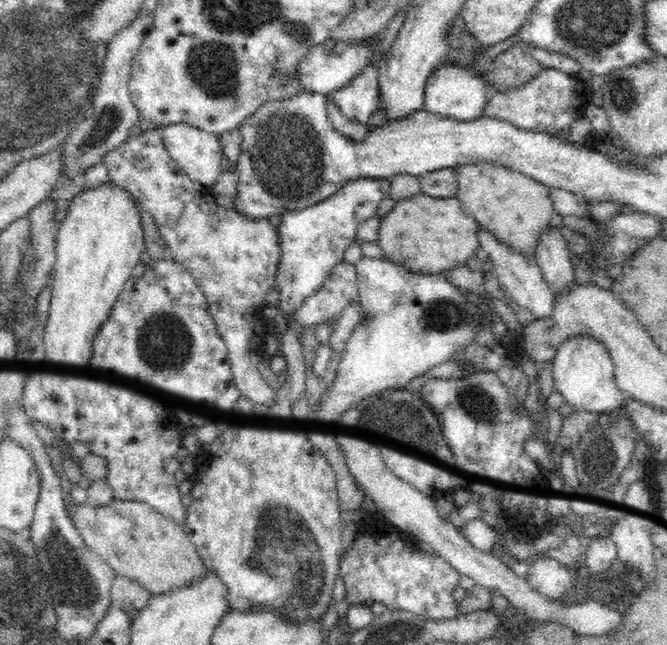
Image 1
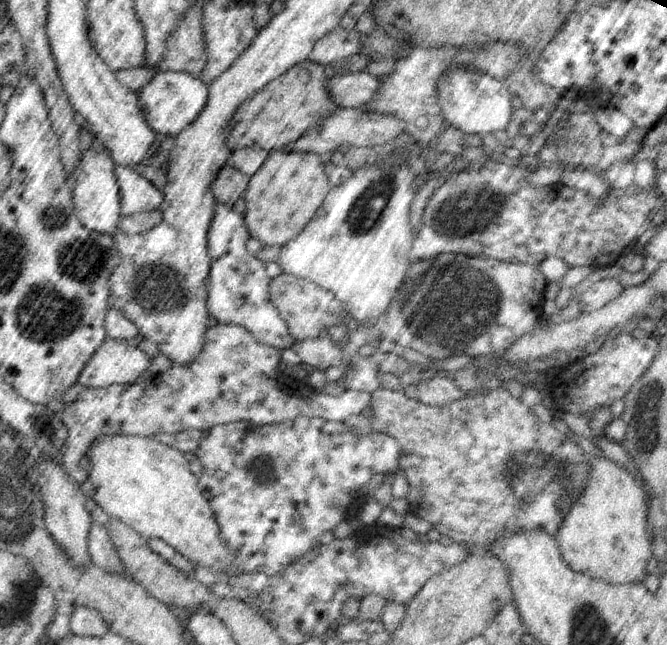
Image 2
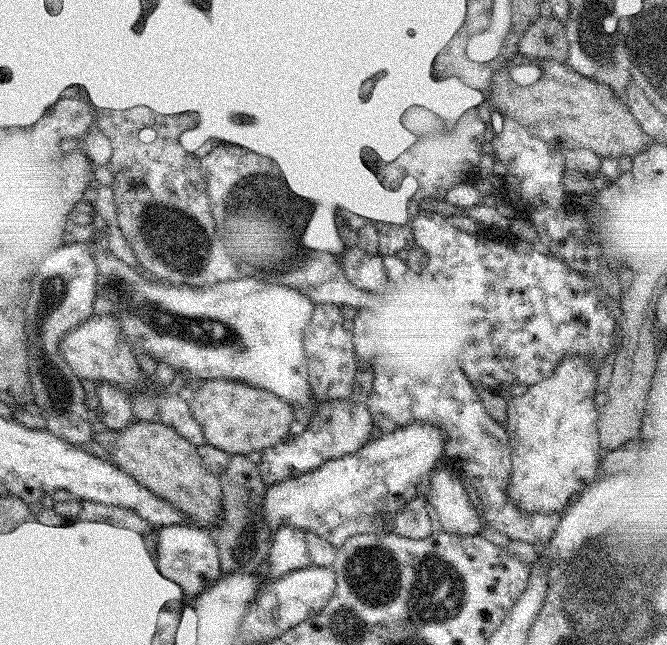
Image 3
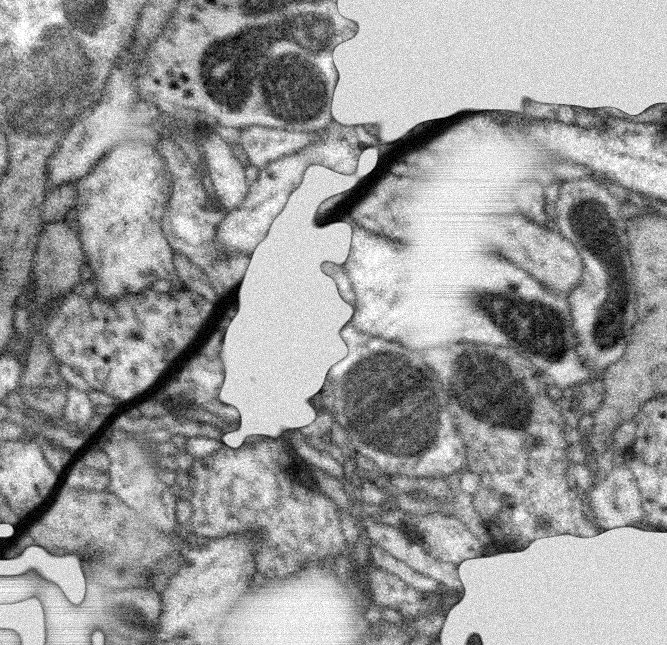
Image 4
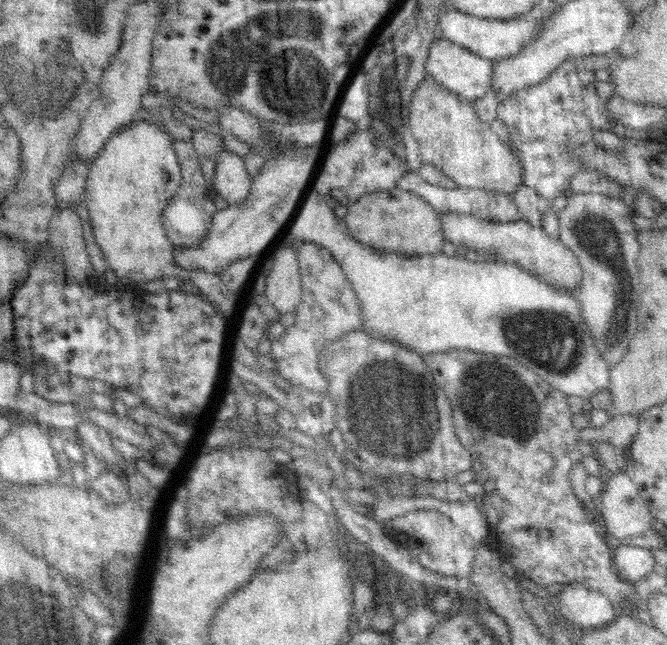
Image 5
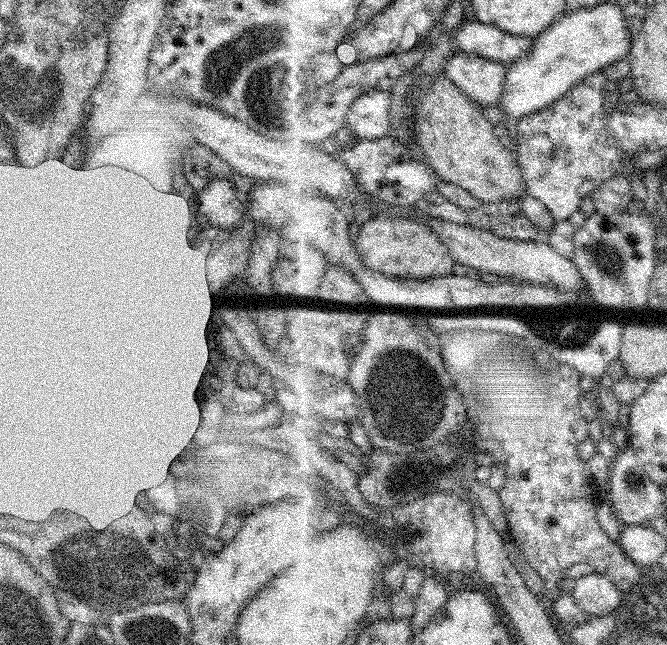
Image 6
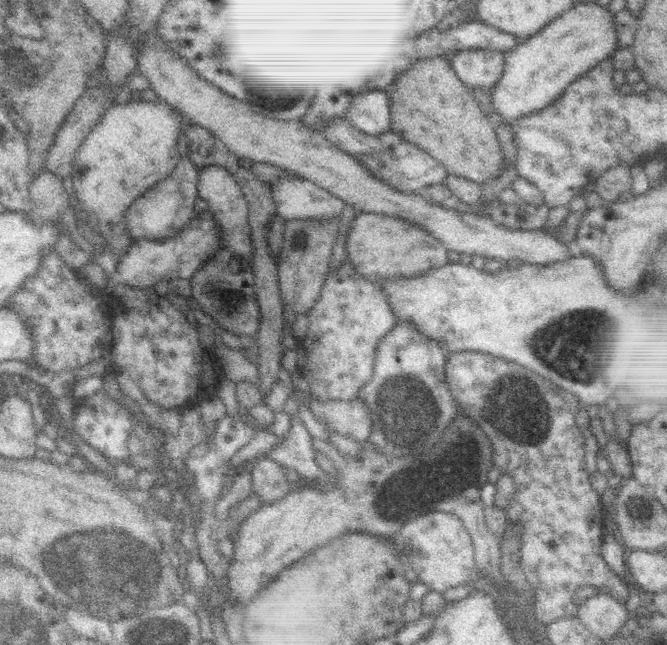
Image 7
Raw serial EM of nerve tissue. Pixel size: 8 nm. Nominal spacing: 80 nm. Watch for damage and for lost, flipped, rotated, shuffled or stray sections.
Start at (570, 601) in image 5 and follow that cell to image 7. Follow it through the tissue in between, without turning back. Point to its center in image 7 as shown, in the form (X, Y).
(604, 616)

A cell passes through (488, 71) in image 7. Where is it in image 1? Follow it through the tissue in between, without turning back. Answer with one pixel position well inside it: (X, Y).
(451, 92)

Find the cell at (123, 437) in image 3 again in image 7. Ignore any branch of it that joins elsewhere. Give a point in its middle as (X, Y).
(429, 106)

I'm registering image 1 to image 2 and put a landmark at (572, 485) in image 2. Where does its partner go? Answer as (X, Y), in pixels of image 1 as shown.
(293, 599)

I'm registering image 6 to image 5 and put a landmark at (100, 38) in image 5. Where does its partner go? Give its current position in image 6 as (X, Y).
(92, 51)

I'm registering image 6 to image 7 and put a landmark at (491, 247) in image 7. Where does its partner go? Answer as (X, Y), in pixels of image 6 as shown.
(492, 261)

